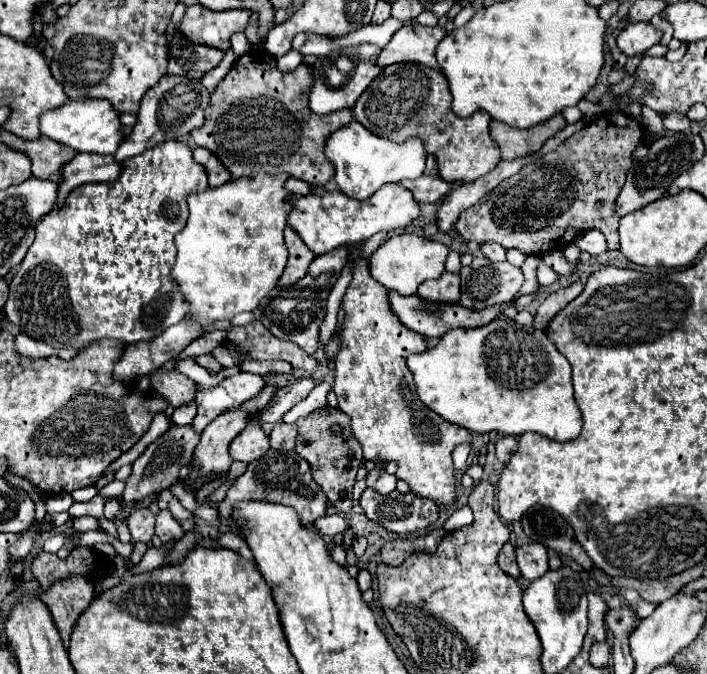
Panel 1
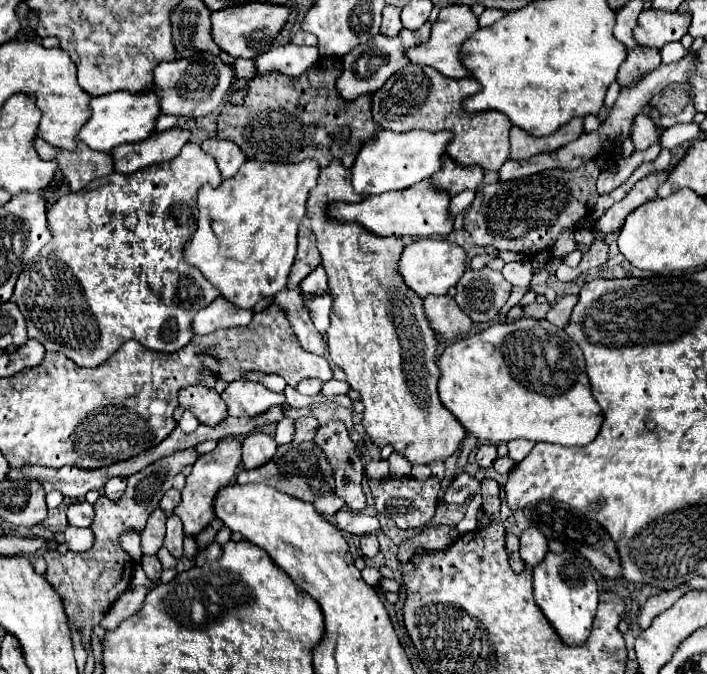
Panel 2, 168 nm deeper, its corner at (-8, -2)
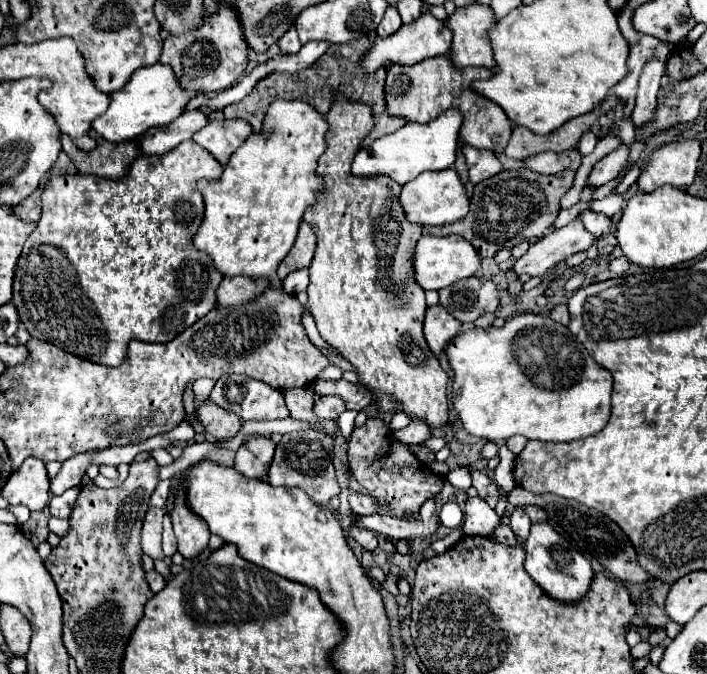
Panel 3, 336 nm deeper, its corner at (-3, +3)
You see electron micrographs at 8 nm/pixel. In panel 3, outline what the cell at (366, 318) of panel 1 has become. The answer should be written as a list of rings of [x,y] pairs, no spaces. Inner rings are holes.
[[[335,92],[335,100],[325,118],[329,122],[329,132],[325,136],[327,150],[319,158],[319,174],[325,180],[325,192],[317,193],[315,204],[303,216],[303,220],[315,230],[317,236],[315,256],[309,266],[309,310],[323,340],[335,346],[343,358],[355,366],[359,380],[375,394],[383,414],[405,412],[407,416],[425,420],[431,428],[439,428],[449,422],[445,394],[449,376],[425,342],[425,290],[419,288],[411,276],[411,252],[421,238],[423,224],[411,224],[407,216],[403,216],[403,206],[399,204],[401,184],[389,176],[371,176],[367,180],[357,180],[351,176],[351,160],[361,148],[361,140],[375,124],[371,106],[347,100]]]

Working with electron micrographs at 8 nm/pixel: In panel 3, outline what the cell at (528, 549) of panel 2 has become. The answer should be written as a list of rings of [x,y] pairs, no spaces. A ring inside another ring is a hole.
[[[515,508],[515,510],[511,512],[511,516],[509,516],[509,526],[513,528],[513,532],[515,532],[521,540],[525,540],[527,534],[529,534],[529,528],[531,528],[531,520],[529,520],[529,516],[525,514],[523,508]]]

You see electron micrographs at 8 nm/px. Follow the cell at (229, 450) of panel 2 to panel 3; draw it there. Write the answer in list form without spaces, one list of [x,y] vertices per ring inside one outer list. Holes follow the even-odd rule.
[[[183,496],[177,498],[173,510],[175,512],[171,512],[171,520],[175,536],[179,540],[179,552],[185,560],[193,560],[207,548],[211,532],[207,524],[187,508]]]

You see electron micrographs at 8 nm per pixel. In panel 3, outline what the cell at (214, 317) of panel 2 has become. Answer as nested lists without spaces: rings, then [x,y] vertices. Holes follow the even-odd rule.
[[[229,276],[223,278],[217,290],[217,304],[223,306],[237,306],[243,302],[253,300],[267,288],[267,280],[247,280],[247,276]]]

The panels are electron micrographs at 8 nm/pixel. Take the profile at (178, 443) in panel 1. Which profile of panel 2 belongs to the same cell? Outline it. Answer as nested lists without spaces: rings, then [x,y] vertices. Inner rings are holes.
[[[184,449],[176,451],[170,457],[162,457],[154,461],[152,465],[144,467],[142,471],[134,473],[128,477],[128,489],[122,495],[120,501],[110,503],[106,495],[100,495],[98,501],[94,503],[94,521],[92,521],[92,531],[94,531],[94,547],[84,551],[84,553],[66,553],[60,555],[56,549],[44,551],[44,561],[48,565],[46,569],[46,581],[54,587],[54,591],[60,595],[64,603],[64,611],[80,631],[84,639],[84,647],[88,649],[92,627],[98,625],[104,617],[104,611],[130,587],[132,573],[134,573],[134,563],[128,557],[124,549],[120,549],[120,533],[126,529],[136,529],[142,531],[148,517],[152,511],[160,505],[160,497],[172,489],[172,479],[178,475],[186,465],[192,465],[198,459],[196,449]]]

